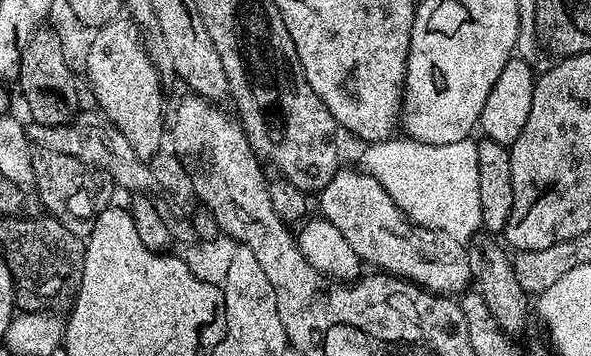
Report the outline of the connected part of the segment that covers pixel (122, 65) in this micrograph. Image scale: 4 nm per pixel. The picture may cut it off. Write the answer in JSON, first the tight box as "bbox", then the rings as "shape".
{"bbox":[86,20,164,160],"shape":[[[115,20],[97,27],[93,31],[94,39],[86,50],[86,78],[90,81],[90,90],[98,101],[97,109],[108,119],[124,138],[132,144],[136,156],[149,160],[159,153],[161,142],[164,142],[164,126],[162,130],[162,82],[163,75],[159,74],[154,65],[151,51],[142,47],[143,35],[133,21]]]}

